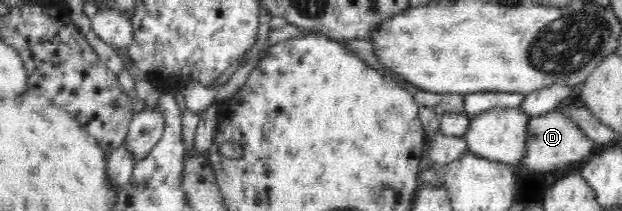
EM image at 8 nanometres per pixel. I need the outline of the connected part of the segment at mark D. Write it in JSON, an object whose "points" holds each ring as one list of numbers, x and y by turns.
{"points":[[555,110,555,113,547,112,539,116,530,116,526,134,526,155,521,163,517,163,518,168,524,172,547,172,568,163,582,164,593,157,593,151,598,147,598,144,578,127,571,116,560,110]]}

